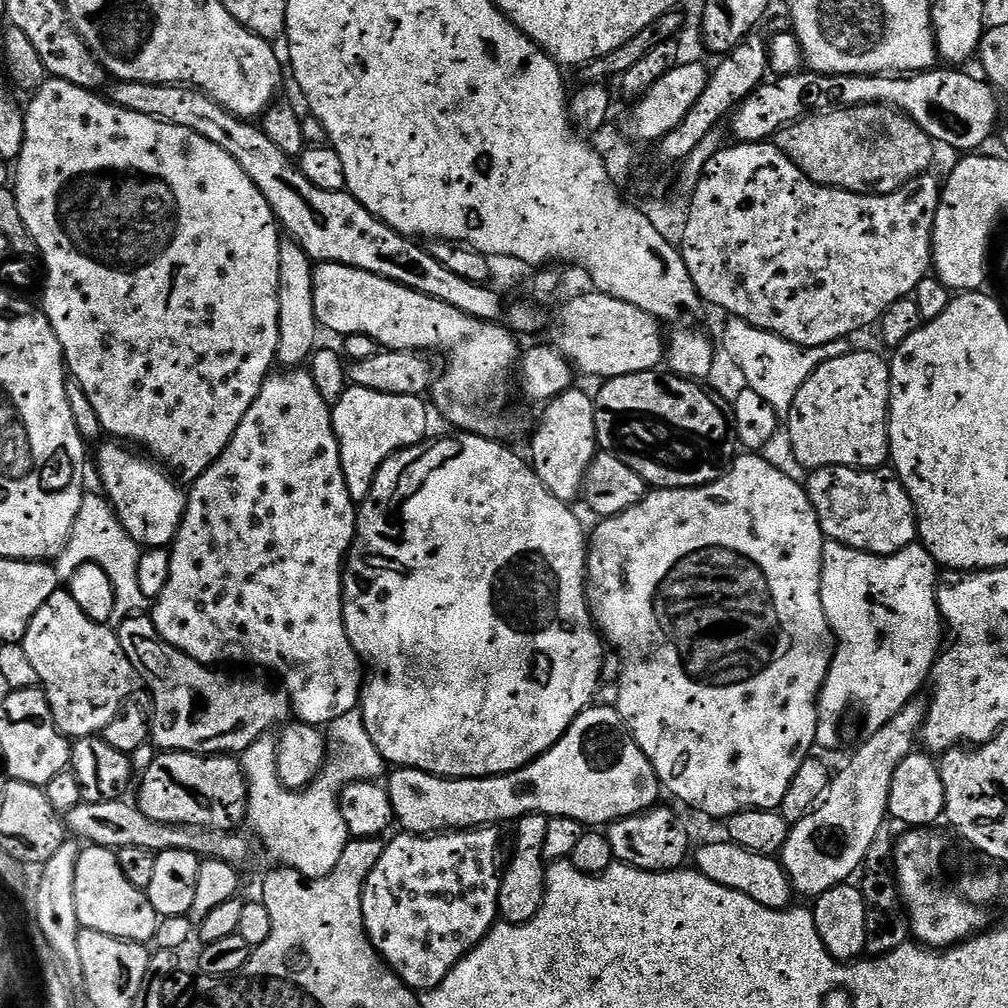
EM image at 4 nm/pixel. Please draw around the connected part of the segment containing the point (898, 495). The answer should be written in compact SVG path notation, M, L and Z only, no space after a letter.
M817 468L806 480L808 497L818 514L820 528L828 540L837 540L848 548L868 552L872 556L892 556L917 543L918 525L912 500L902 482L892 470L865 470L862 468Z

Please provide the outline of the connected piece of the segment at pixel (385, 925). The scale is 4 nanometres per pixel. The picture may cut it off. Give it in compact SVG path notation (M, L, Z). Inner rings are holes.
M485 826L435 834L399 834L385 843L378 866L364 884L362 914L370 942L406 987L420 994L437 988L453 966L496 927L502 877L500 831L499 827Z

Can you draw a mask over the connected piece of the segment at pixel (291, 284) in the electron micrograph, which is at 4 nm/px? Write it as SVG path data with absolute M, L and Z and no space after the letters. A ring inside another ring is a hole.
M291 238L281 239L280 249L278 250L278 294L276 295L278 298L278 350L276 351L276 359L288 370L307 365L312 353L318 347L318 341L316 341L318 325L314 314L313 300L313 267L314 261L308 257L306 250L302 250L302 246L298 246L296 240Z

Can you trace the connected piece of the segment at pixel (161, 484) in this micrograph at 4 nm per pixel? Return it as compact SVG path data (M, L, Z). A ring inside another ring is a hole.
M108 443L112 444L99 445L100 453L96 456L96 472L104 487L103 495L111 502L126 534L130 534L134 542L145 549L168 548L176 539L176 531L184 517L185 489L155 459L135 456L132 453L135 451L123 443Z

